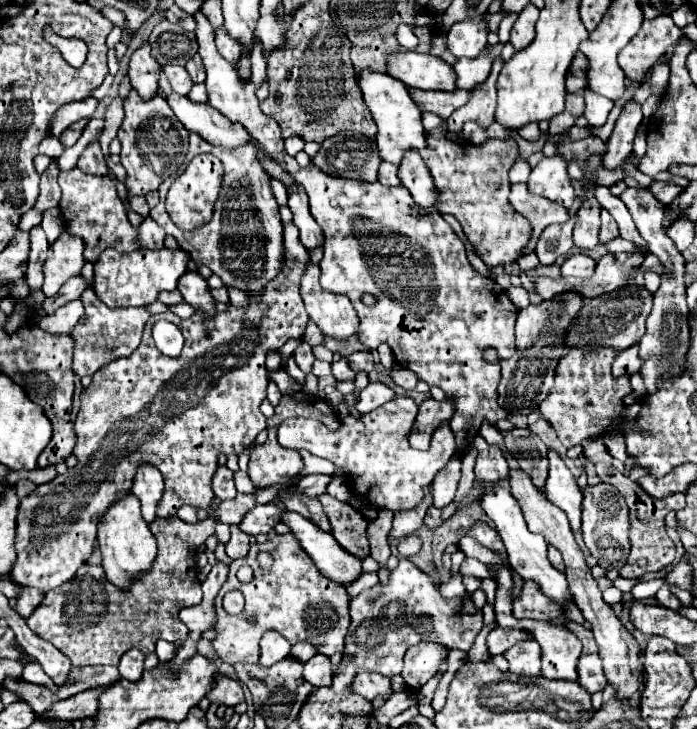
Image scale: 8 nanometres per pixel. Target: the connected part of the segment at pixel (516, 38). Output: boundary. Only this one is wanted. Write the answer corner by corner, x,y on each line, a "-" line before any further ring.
532,3
518,15
518,19
510,31
510,43
514,45
516,51
526,47
526,43
530,43
530,39
534,39
536,19
538,19
538,9

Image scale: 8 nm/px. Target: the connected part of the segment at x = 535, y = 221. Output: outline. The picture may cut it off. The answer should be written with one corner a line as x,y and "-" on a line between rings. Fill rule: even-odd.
516,183
512,185
512,193
510,193
510,203
514,207
514,211
518,211
520,215
524,215
530,223
534,233
530,238
530,245
525,247
525,253
531,253
535,250
537,241
542,235
542,231
552,225
552,223
564,223
568,221
568,209
564,209
562,205
534,195
526,183

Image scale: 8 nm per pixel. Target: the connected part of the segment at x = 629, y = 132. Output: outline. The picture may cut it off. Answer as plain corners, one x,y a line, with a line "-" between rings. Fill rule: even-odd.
628,101
624,105
622,115
618,117
618,121
614,125
612,137
606,143
608,151
604,155
604,167
608,171
616,171
624,163
624,159
630,155
632,141
636,137
636,129
638,129
640,121
642,121
642,109
640,109
640,105

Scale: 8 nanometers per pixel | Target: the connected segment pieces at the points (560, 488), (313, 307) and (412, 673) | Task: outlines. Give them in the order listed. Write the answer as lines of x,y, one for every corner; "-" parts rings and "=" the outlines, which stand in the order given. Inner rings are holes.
554,451
548,453
548,459
550,459
550,475
548,475
546,485
544,485
546,499
552,505
560,507
568,515
572,533
574,535
580,535
582,533
582,529
580,529
582,491
576,485
576,479
570,473
570,469
562,463
562,459
=
308,265
302,277
300,295
304,299
310,319
324,335
330,335
338,341
346,341
358,331
358,315
350,299
328,293
320,287
318,265
=
422,641
410,647
404,655
404,671
402,671
406,685
418,691
430,677
434,677
446,653
448,653
446,647
438,643
428,643
428,641

